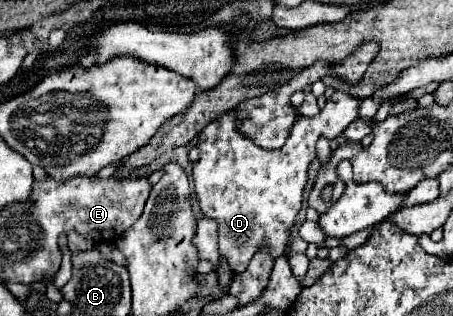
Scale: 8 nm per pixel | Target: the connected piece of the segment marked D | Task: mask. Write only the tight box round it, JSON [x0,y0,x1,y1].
[193,91,359,273]

